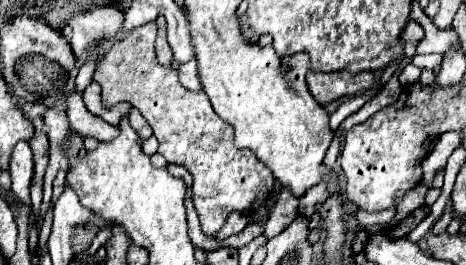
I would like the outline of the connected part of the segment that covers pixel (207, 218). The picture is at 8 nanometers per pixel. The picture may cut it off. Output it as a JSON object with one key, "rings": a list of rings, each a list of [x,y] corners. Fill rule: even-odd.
{"rings":[[[144,24],[136,30],[132,30],[126,38],[118,40],[110,52],[104,54],[104,58],[98,62],[98,70],[94,74],[94,80],[102,86],[102,100],[106,106],[114,106],[118,102],[128,102],[134,108],[140,110],[140,114],[148,120],[150,128],[154,130],[154,136],[160,142],[158,152],[178,166],[186,166],[186,170],[194,176],[192,186],[192,202],[196,206],[202,232],[206,236],[214,236],[222,224],[226,222],[226,216],[234,210],[242,214],[256,212],[270,192],[274,190],[274,176],[272,172],[250,152],[248,148],[236,148],[234,146],[234,128],[226,124],[214,110],[204,92],[192,92],[184,88],[178,82],[178,72],[172,66],[162,66],[156,60],[154,54],[154,40],[156,40],[156,24]]]}

